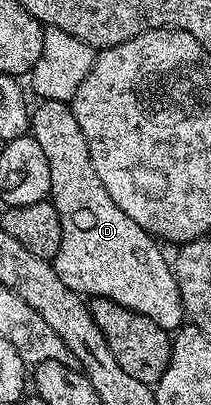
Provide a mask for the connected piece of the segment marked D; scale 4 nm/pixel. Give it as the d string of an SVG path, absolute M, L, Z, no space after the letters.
M40 100L38 104L39 106L36 109L34 106L29 113L29 133L30 136L35 138L35 142L39 144L41 151L45 151L45 159L49 159L49 179L51 180L49 200L54 205L57 215L61 219L61 247L57 251L57 255L53 258L57 275L61 275L61 283L65 283L65 287L69 287L73 292L86 295L88 298L108 297L109 299L113 299L113 303L121 303L121 307L125 307L129 311L137 311L141 315L153 319L153 323L157 323L157 327L168 331L178 330L184 324L185 314L183 312L183 304L181 303L181 291L179 290L179 284L175 278L175 271L168 254L166 257L159 250L160 242L152 234L142 229L137 223L133 223L133 219L129 219L129 215L125 215L125 211L121 211L121 207L117 207L117 203L113 203L113 199L109 199L109 191L105 191L105 183L101 183L101 179L97 179L97 171L89 159L89 143L81 131L81 123L77 123L77 119L73 115L70 104L65 101L45 100Z

